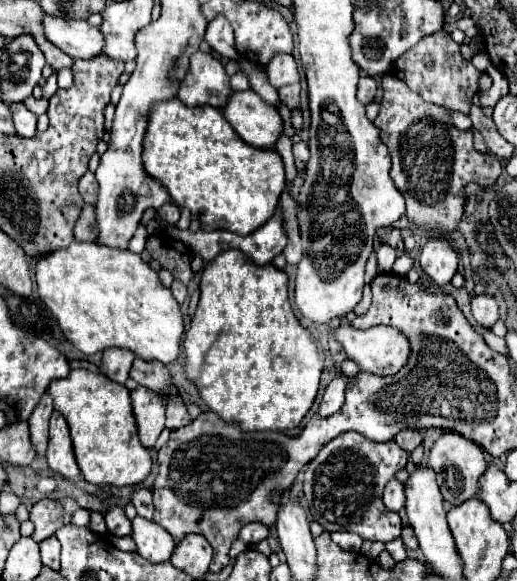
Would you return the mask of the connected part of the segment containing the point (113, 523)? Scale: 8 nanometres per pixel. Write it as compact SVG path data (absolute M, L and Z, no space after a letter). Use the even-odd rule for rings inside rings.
M111 506L103 516L105 516L107 530L111 534L117 534L117 536L129 536L131 534L131 520L125 516L121 506Z

